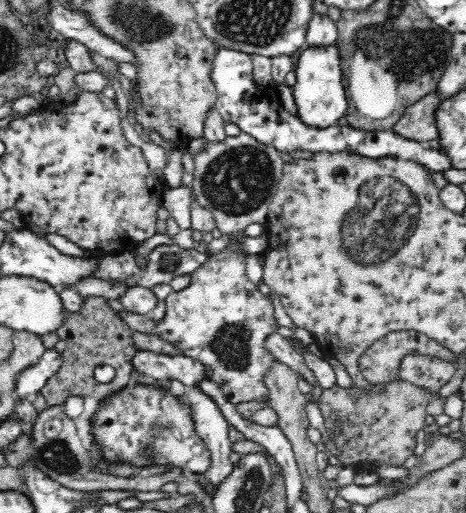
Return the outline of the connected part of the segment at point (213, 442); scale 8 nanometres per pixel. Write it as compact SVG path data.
M196 386L188 387L182 397L187 397L187 401L191 402L195 431L210 453L211 465L203 477L209 481L209 485L219 487L236 469L236 464L231 461L233 442L229 439L230 423L223 417L216 402Z

